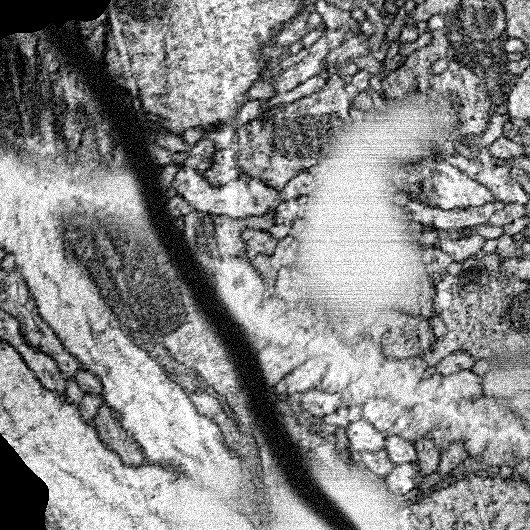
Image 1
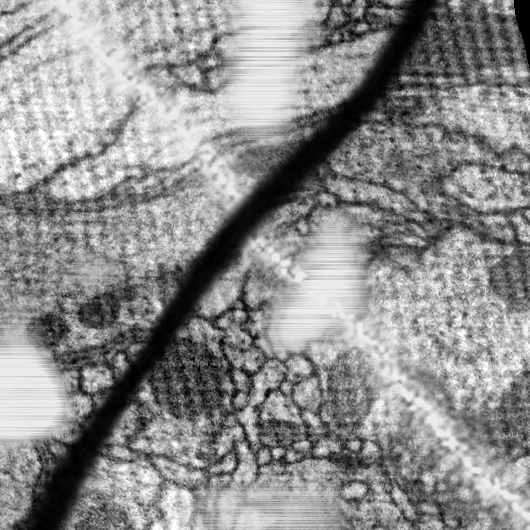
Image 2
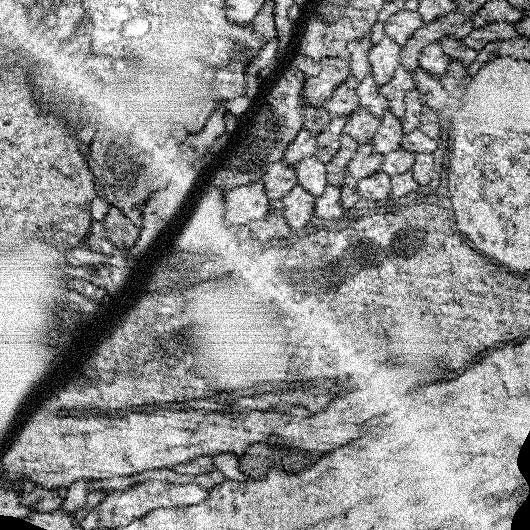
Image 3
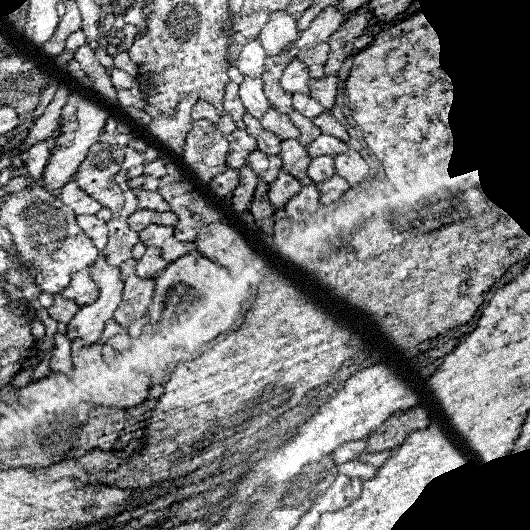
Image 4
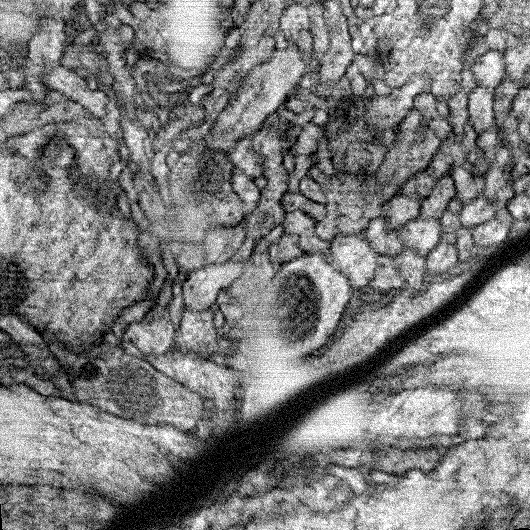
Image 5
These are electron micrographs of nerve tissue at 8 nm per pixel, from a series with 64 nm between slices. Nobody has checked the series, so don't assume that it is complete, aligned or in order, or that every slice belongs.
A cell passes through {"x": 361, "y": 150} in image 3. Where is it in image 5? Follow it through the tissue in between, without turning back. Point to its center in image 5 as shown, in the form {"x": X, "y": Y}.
{"x": 472, "y": 216}

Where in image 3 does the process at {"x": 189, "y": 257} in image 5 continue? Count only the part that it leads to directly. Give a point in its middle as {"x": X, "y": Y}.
{"x": 98, "y": 242}

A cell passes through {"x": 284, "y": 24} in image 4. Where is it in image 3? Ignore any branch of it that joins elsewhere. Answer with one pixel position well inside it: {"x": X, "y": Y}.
{"x": 438, "y": 3}

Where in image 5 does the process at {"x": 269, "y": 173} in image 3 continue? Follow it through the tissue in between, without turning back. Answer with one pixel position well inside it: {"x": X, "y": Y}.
{"x": 386, "y": 243}

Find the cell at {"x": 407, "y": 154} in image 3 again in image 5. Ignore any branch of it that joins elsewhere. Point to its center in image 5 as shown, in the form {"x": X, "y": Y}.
{"x": 522, "y": 209}

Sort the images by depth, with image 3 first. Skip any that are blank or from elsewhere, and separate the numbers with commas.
3, 2, 1, 4, 5

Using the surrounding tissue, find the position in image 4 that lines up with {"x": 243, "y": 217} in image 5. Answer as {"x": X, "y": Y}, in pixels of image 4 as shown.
{"x": 100, "y": 251}

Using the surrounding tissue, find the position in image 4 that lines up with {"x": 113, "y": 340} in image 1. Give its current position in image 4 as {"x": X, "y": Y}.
{"x": 296, "y": 438}

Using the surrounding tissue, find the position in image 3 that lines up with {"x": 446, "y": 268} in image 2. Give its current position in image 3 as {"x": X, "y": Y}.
{"x": 8, "y": 226}

